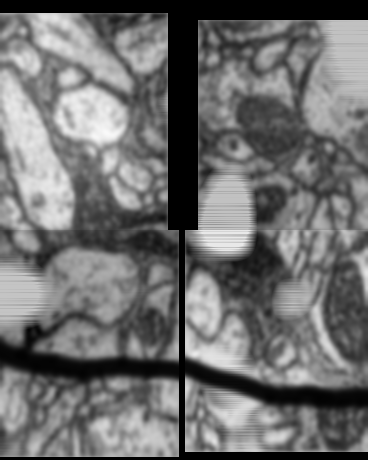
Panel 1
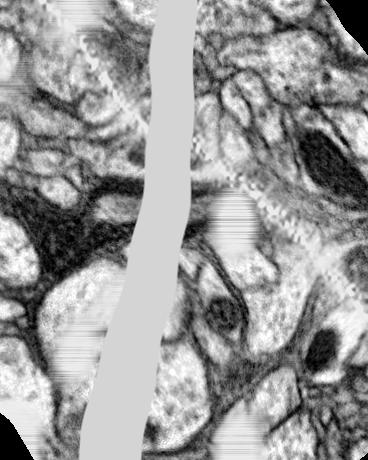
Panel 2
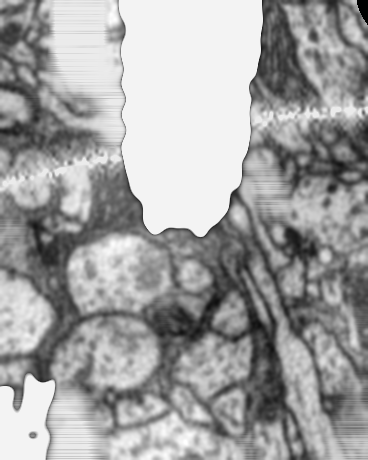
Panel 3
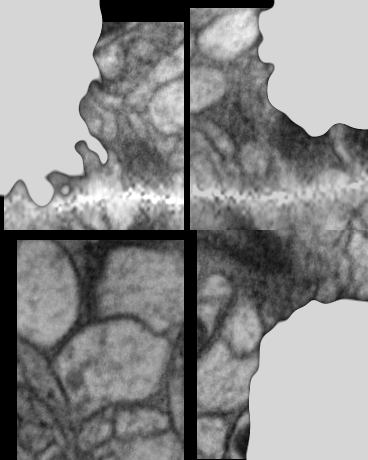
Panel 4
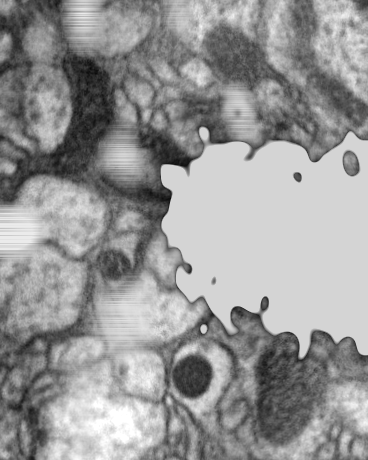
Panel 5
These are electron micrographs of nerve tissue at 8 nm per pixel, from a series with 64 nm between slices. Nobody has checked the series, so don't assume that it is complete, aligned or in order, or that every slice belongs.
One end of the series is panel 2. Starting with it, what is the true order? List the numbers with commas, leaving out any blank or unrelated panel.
2, 1, 5, 4, 3

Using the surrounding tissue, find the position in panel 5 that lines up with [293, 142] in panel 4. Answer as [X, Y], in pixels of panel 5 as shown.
[227, 58]

